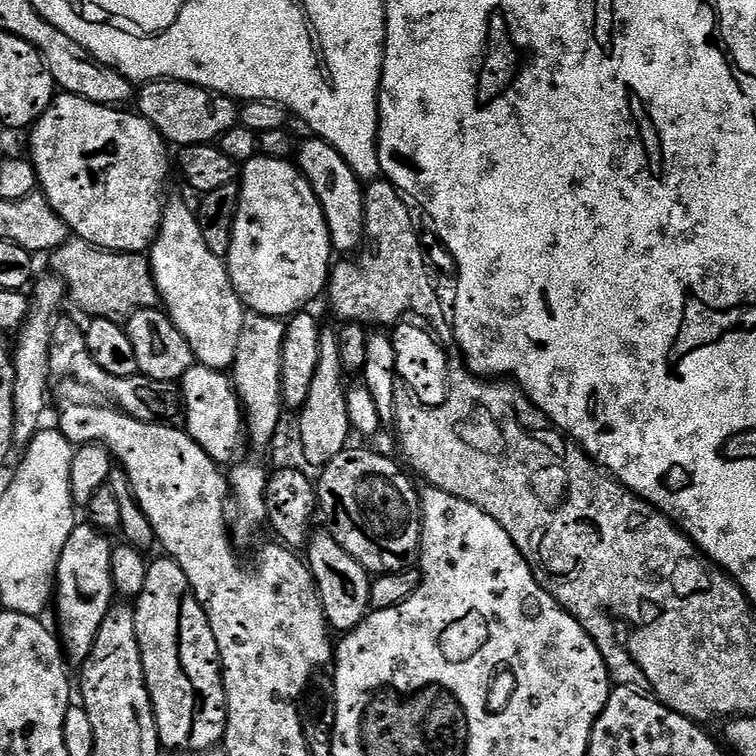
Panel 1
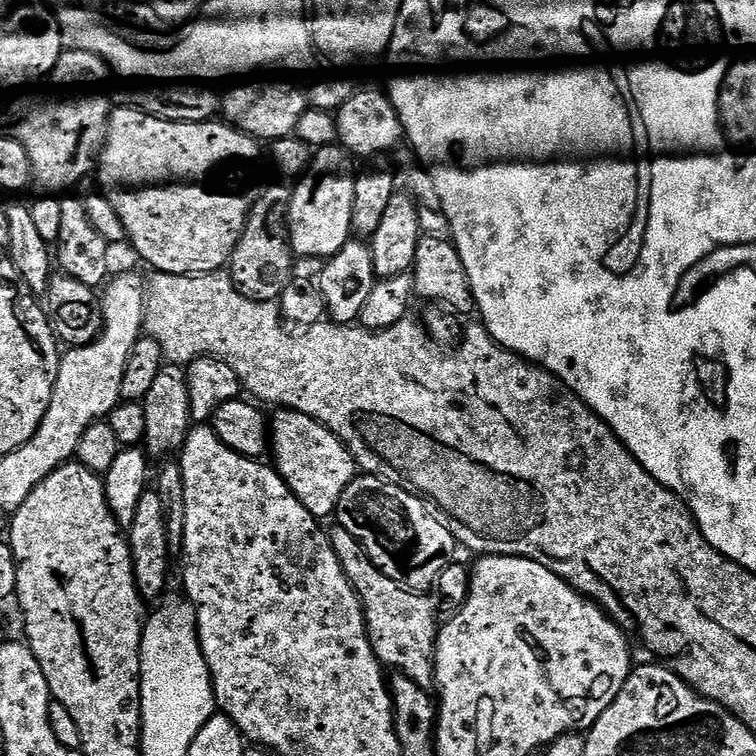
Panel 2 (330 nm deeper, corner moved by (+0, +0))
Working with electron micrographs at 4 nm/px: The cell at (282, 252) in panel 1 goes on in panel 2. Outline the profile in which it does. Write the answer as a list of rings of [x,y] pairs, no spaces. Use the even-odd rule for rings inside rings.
[[[317,148],[313,151],[310,166],[292,188],[292,201],[288,203],[288,233],[292,250],[300,258],[327,258],[338,254],[346,246],[352,231],[354,210],[353,157],[343,148]]]

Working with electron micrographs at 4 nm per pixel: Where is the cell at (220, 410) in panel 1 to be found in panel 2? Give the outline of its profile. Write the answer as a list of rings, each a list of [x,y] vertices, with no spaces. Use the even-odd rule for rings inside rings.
[[[287,410],[277,411],[276,421],[273,419],[270,424],[270,456],[274,461],[274,467],[280,473],[293,494],[314,514],[317,518],[331,517],[336,511],[338,502],[342,498],[342,490],[350,486],[350,482],[358,475],[356,461],[353,460],[348,447],[337,438],[326,426],[319,424],[313,416],[307,416],[301,412],[290,412]]]

